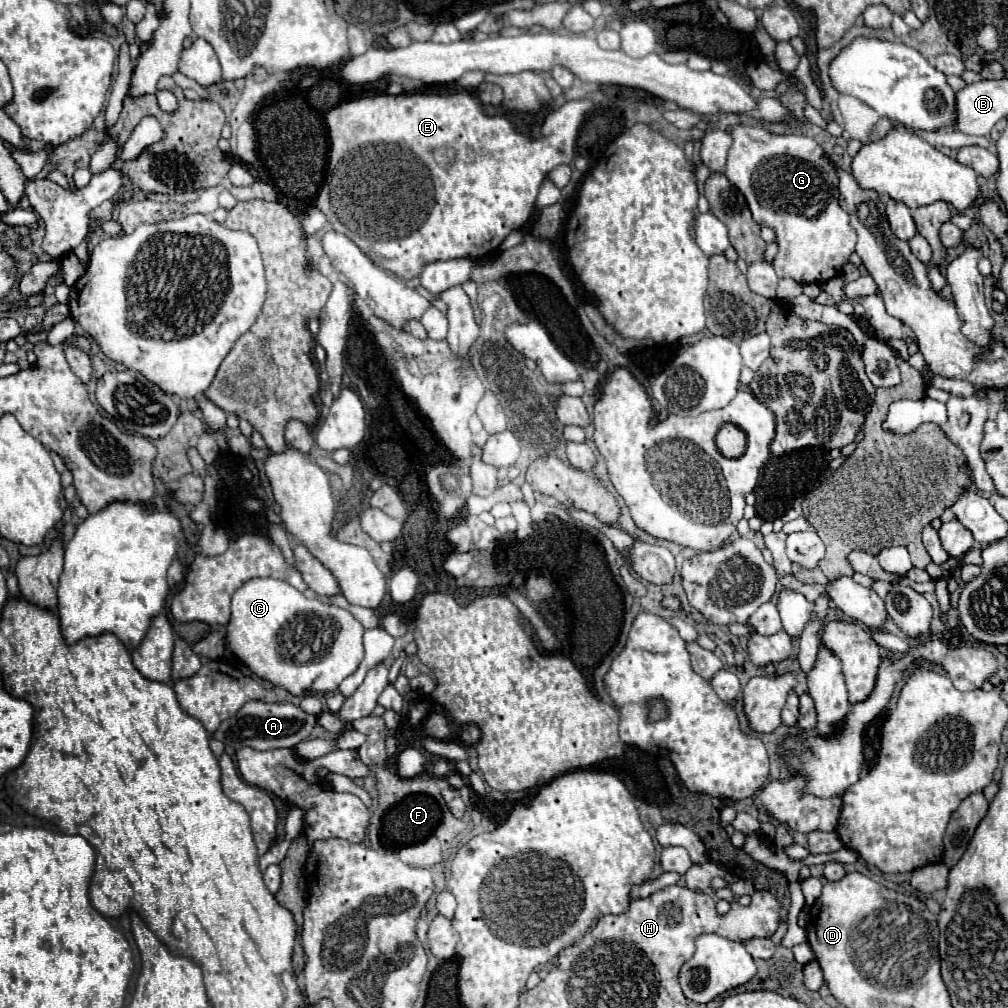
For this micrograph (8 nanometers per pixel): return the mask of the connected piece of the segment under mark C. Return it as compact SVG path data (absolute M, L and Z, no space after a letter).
M249 579L231 599L227 643L231 651L261 679L293 695L335 691L363 661L363 625L345 609L321 599L307 599L279 579Z

